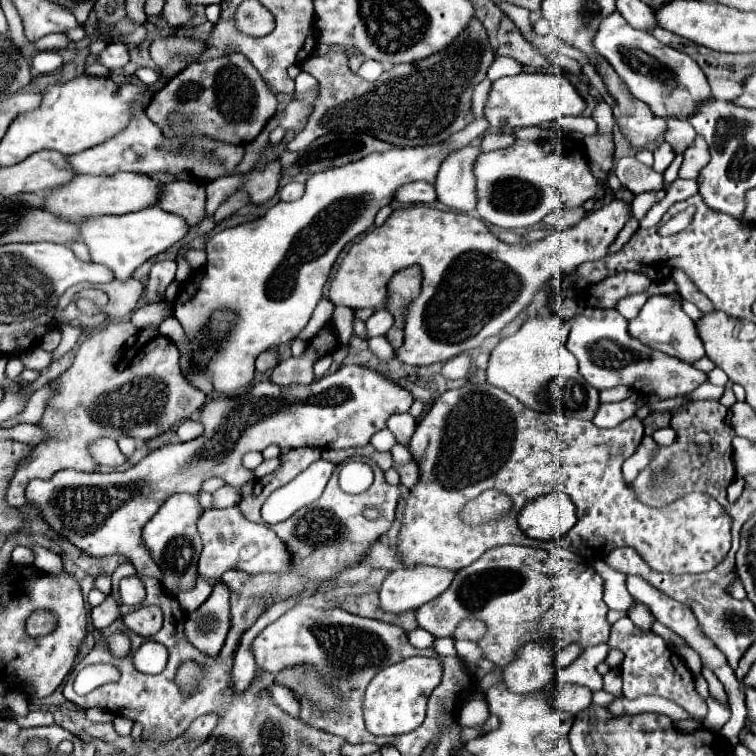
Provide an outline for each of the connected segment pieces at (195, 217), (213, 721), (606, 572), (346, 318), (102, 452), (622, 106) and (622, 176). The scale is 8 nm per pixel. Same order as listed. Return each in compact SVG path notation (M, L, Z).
M167 182L163 186L165 186L165 190L161 192L161 202L157 204L159 208L183 216L187 222L191 222L191 226L197 226L207 216L207 212L205 212L205 184L199 184L199 182Z
M215 714L199 716L195 722L189 724L189 728L185 730L183 738L185 738L187 742L193 742L193 740L205 740L205 738L211 734L211 730L217 726L217 720L219 720L219 718L217 718Z
M595 560L593 568L605 578L605 604L609 610L627 610L631 606L631 594L625 590L625 576L609 568L605 560Z
M335 306L332 324L341 344L347 345L354 335L353 319L355 312L345 306Z
M101 438L101 440L95 440L89 444L91 448L91 456L93 460L99 464L99 466L111 466L111 468L117 468L121 464L125 464L125 456L123 452L119 450L117 442L113 438Z
M601 58L601 64L597 66L597 72L603 76L609 92L617 98L617 106L613 108L613 116L623 132L623 136L629 138L635 146L645 146L653 140L657 140L661 134L665 134L665 120L657 118L647 104L633 98L627 90L627 86L619 80L617 72L609 68L609 64Z
M631 156L615 158L615 176L627 186L633 194L639 192L651 192L651 190L663 190L665 178L663 174L655 172L653 168L643 166L639 160Z

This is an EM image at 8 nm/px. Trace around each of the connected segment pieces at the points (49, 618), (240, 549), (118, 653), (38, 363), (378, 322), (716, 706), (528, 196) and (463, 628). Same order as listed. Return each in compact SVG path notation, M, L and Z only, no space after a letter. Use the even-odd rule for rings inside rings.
M35 610L27 624L25 624L25 630L31 638L41 638L41 636L47 636L53 628L57 626L57 618L53 612L45 612L45 610Z
M237 506L223 510L205 510L197 522L197 528L203 540L203 552L199 558L199 574L203 578L217 580L231 568L239 568L245 572L285 572L291 566L291 554L285 550L281 538L277 538L277 534L269 526L243 518Z
M115 632L107 638L107 646L109 646L109 652L115 656L115 658L123 658L131 652L131 642L129 638L123 634L123 632Z
M36 347L20 355L26 369L41 371L52 362L52 353Z
M379 310L365 324L367 324L369 336L385 336L387 330L393 326L393 322L395 322L395 318L387 310Z
M711 696L707 698L707 706L709 706L709 712L707 712L703 724L705 724L705 726L721 728L721 726L729 720L729 708L723 706L723 704L719 704L719 702L715 702Z
M573 138L557 142L515 140L513 146L493 152L481 152L475 160L473 174L477 178L477 212L499 228L527 228L541 222L549 212L583 206L587 200L603 200L605 186L597 182L585 166L583 144Z
M465 618L457 630L455 630L455 638L461 638L461 640L471 640L471 642L477 642L481 640L485 634L485 624L477 618Z

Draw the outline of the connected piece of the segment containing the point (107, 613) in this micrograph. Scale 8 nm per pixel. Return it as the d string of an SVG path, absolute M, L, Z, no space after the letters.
M107 596L105 602L101 606L93 608L93 612L91 612L91 620L97 630L103 630L105 626L113 624L117 618L119 618L119 608L117 608L117 602L113 600L113 596Z

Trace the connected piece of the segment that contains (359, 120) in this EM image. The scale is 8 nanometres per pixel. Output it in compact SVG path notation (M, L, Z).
M473 18L441 52L411 64L395 64L375 82L353 74L347 66L347 54L341 50L329 50L325 56L307 58L301 70L319 80L321 92L307 126L287 144L287 150L297 152L323 134L333 130L347 132L347 128L349 132L369 134L395 146L439 144L473 122L471 92L473 86L487 76L493 60L495 50L489 46L487 32L477 18Z

